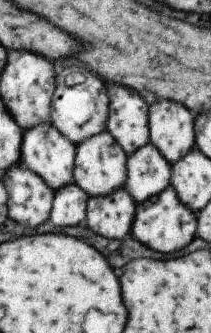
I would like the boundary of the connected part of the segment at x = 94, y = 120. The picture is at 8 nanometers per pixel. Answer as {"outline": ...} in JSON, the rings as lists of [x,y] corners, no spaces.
{"outline":[[[59,65],[56,75],[56,89],[52,98],[51,124],[66,136],[75,146],[83,141],[89,140],[92,136],[98,135],[106,130],[107,119],[110,114],[108,97],[108,86],[101,82],[97,76],[93,76],[83,66],[69,66],[59,74]]]}

